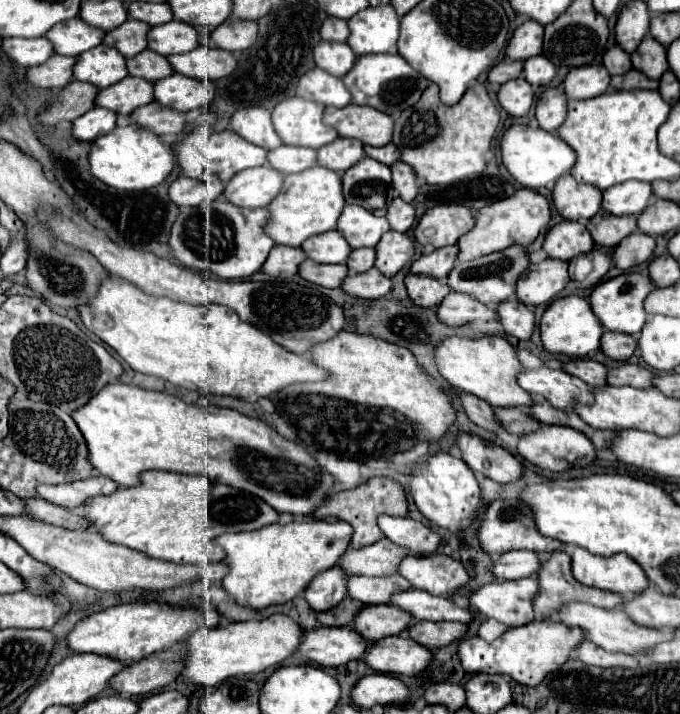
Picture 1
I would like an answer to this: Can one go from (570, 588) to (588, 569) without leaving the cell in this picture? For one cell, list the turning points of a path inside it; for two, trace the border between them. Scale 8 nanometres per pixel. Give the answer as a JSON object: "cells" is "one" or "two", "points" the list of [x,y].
{"cells":"two","points":[[570,551],[572,573],[582,585],[602,589],[602,591],[619,593],[627,598]]}

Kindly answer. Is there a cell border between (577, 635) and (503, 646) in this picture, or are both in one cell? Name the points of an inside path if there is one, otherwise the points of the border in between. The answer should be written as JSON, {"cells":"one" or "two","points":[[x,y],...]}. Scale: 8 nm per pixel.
{"cells":"one","points":[[528,653]]}

